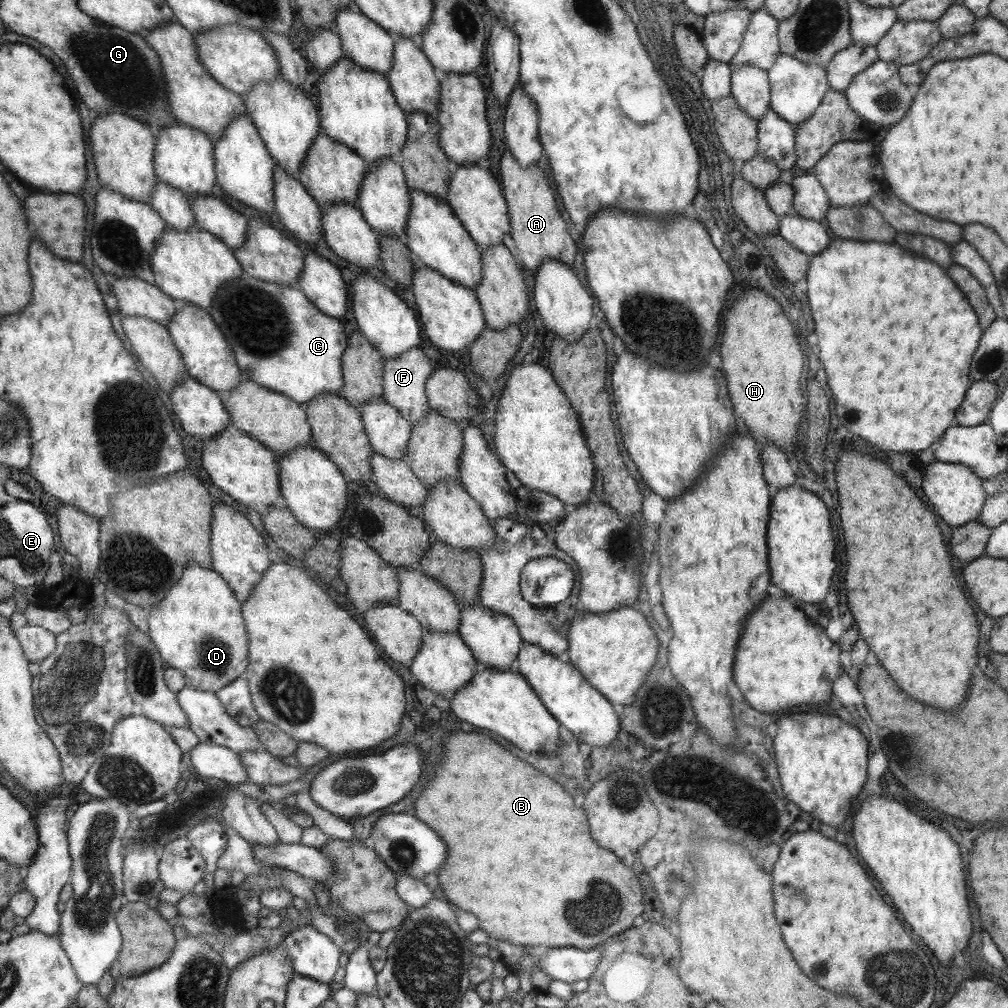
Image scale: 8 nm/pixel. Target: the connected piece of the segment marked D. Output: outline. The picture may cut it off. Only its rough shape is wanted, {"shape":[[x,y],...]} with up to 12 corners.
{"shape":[[187,562],[147,611],[148,636],[185,685],[244,675],[234,590]]}

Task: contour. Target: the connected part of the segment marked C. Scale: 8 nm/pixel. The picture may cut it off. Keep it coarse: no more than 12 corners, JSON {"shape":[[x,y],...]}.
{"shape":[[243,273],[209,312],[251,380],[341,394],[343,330],[296,286]]}

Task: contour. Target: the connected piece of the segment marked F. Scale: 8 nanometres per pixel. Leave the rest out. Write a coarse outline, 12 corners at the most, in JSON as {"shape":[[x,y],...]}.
{"shape":[[419,347],[382,364],[382,400],[412,424],[430,410]]}

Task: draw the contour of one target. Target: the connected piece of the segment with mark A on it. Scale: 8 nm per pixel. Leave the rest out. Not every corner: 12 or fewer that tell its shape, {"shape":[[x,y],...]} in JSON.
{"shape":[[537,162],[499,172],[521,264],[573,264],[573,238]]}

